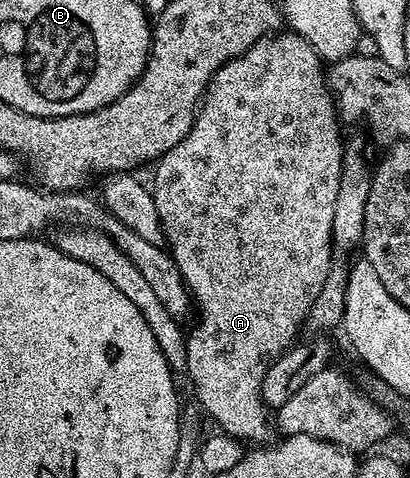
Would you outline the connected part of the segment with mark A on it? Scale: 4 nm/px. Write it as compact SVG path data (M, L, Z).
M285 29L255 41L251 49L227 61L214 73L197 108L191 133L187 133L187 137L183 137L183 141L179 141L175 149L171 149L155 163L157 172L153 175L153 183L151 182L155 209L159 209L159 221L165 230L167 250L173 256L175 265L179 265L179 273L183 273L186 288L195 304L195 316L197 315L197 324L188 328L185 340L187 361L184 374L189 375L202 409L221 426L218 428L231 438L249 445L264 444L268 440L265 438L269 435L269 427L271 431L271 411L261 400L261 382L266 366L298 338L297 330L300 327L302 329L309 319L312 303L327 280L330 263L334 262L332 221L335 218L335 199L339 194L345 153L340 126L342 124L339 122L337 105L333 101L332 91L329 90L326 64L303 36Z

